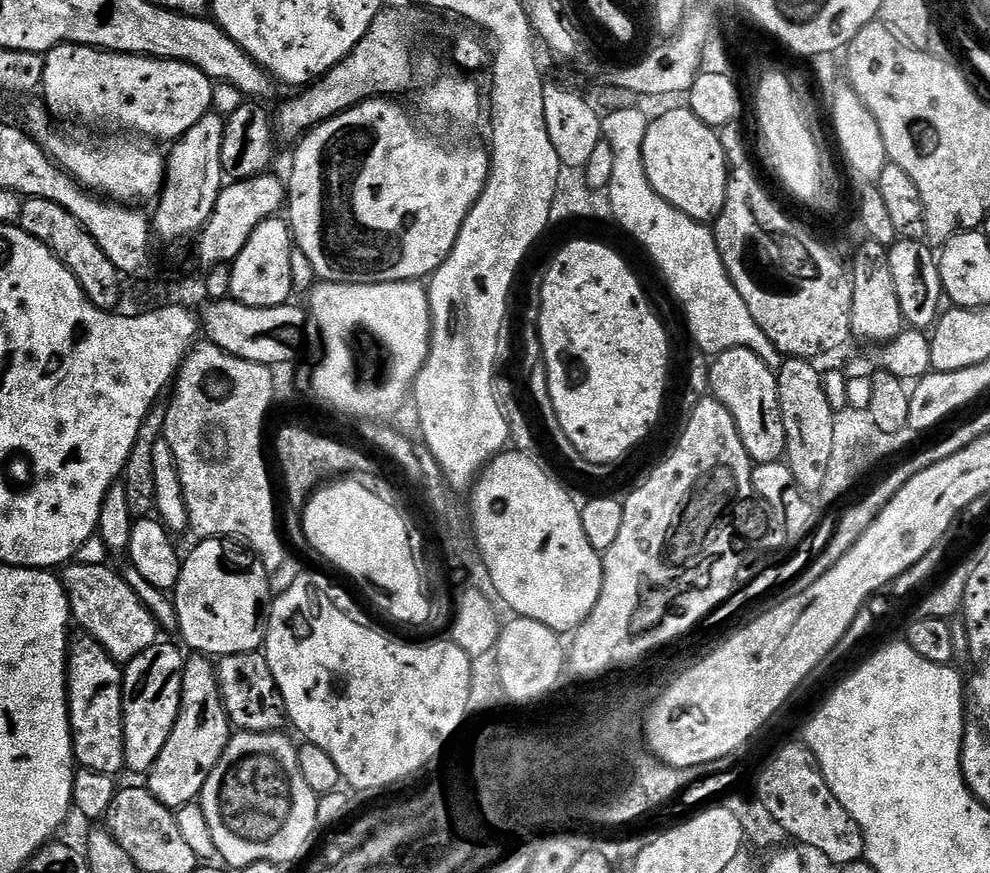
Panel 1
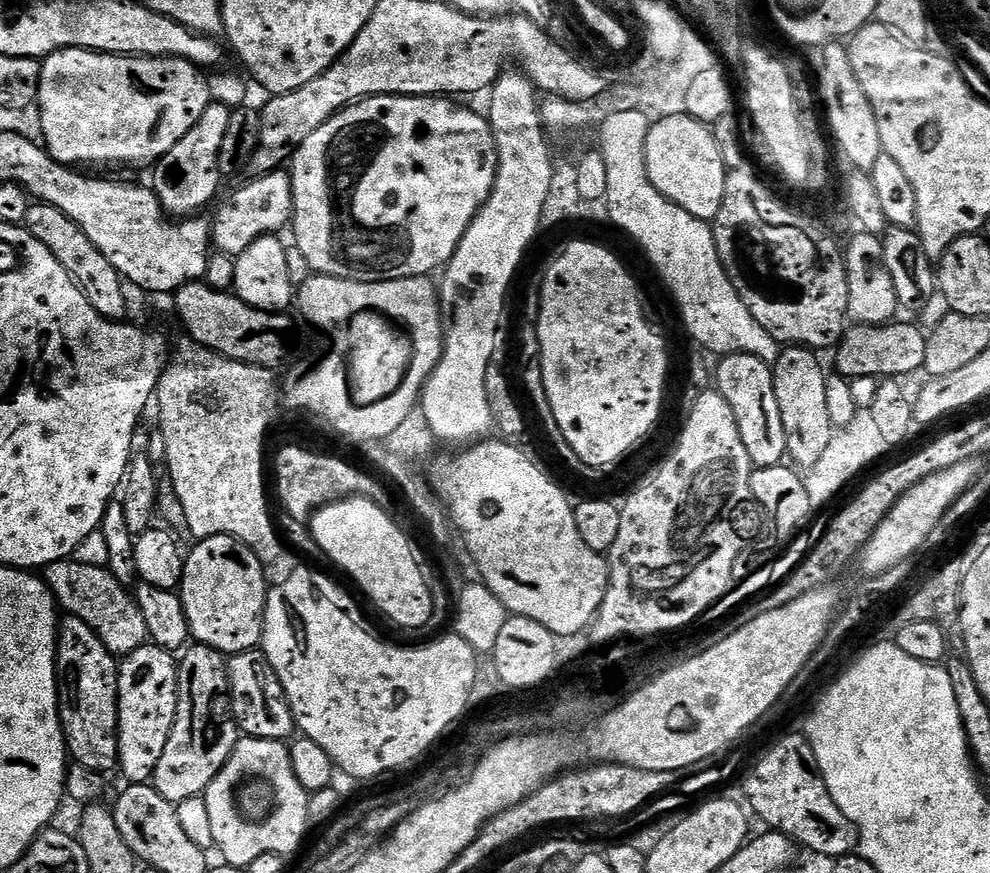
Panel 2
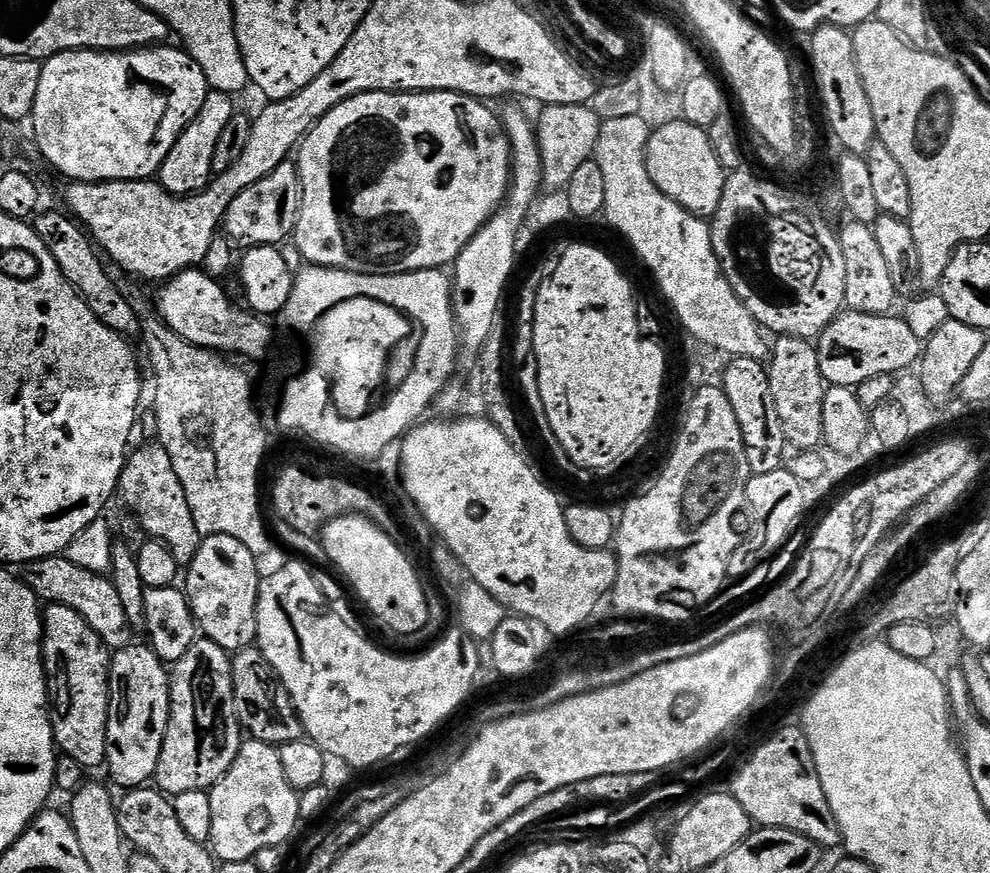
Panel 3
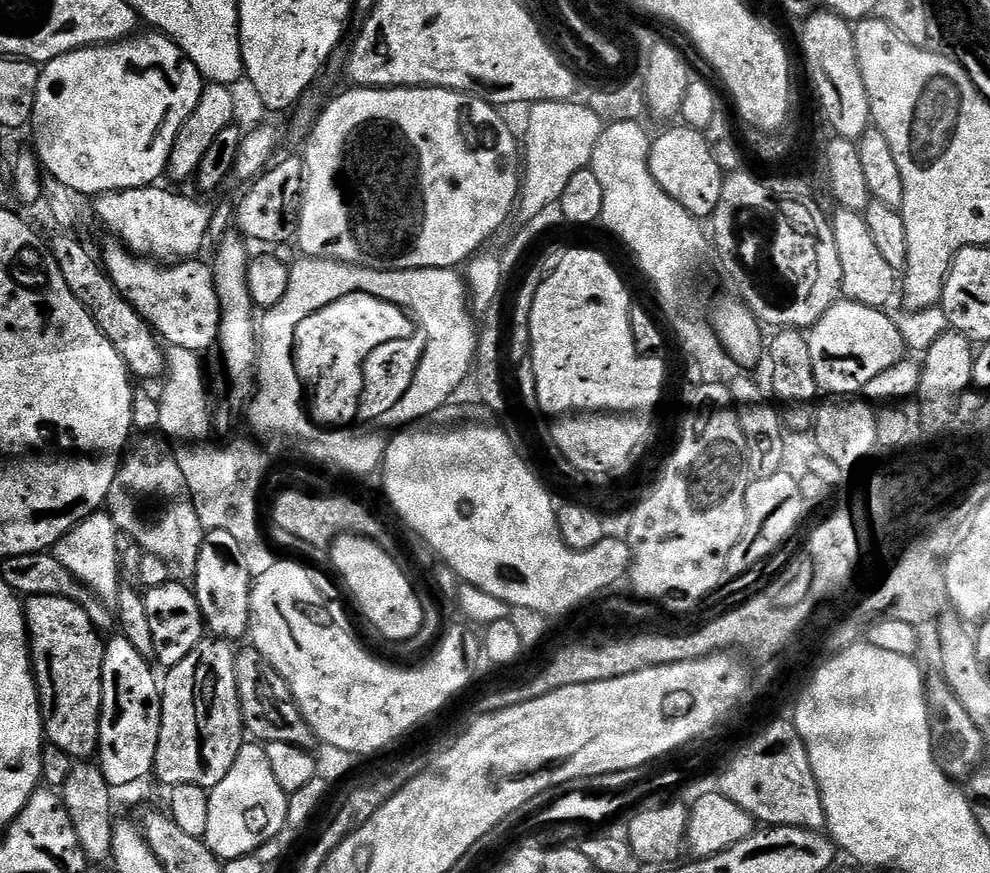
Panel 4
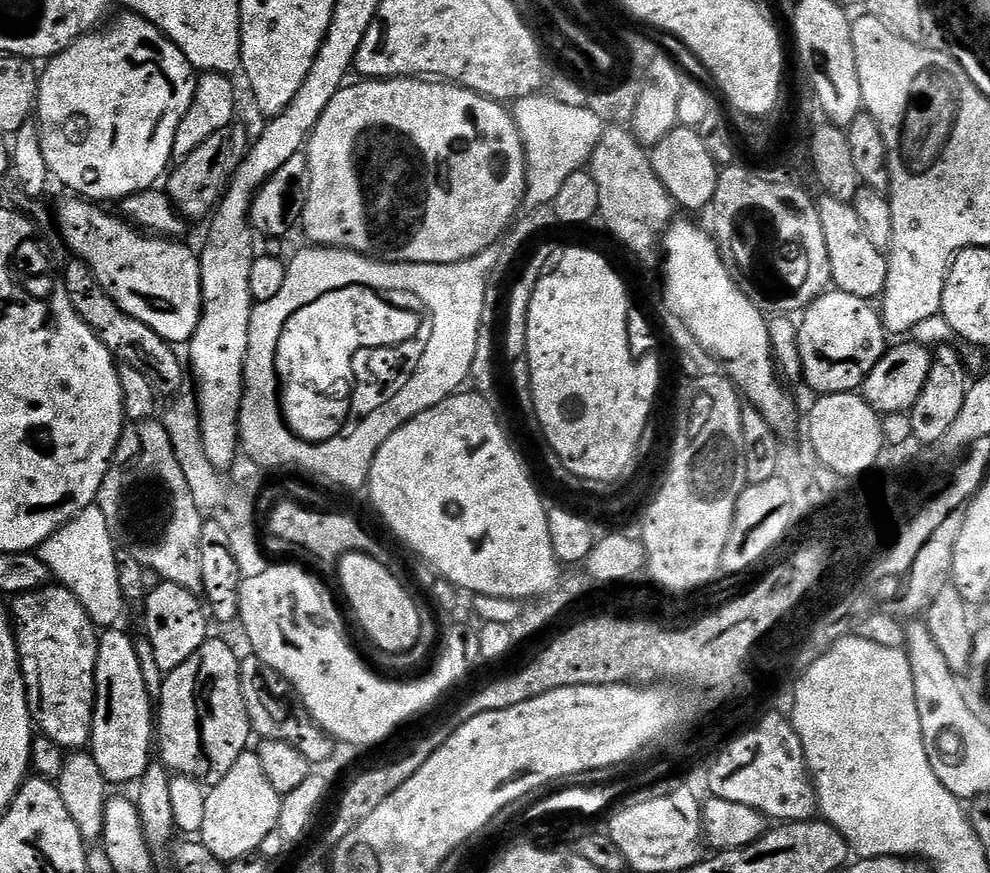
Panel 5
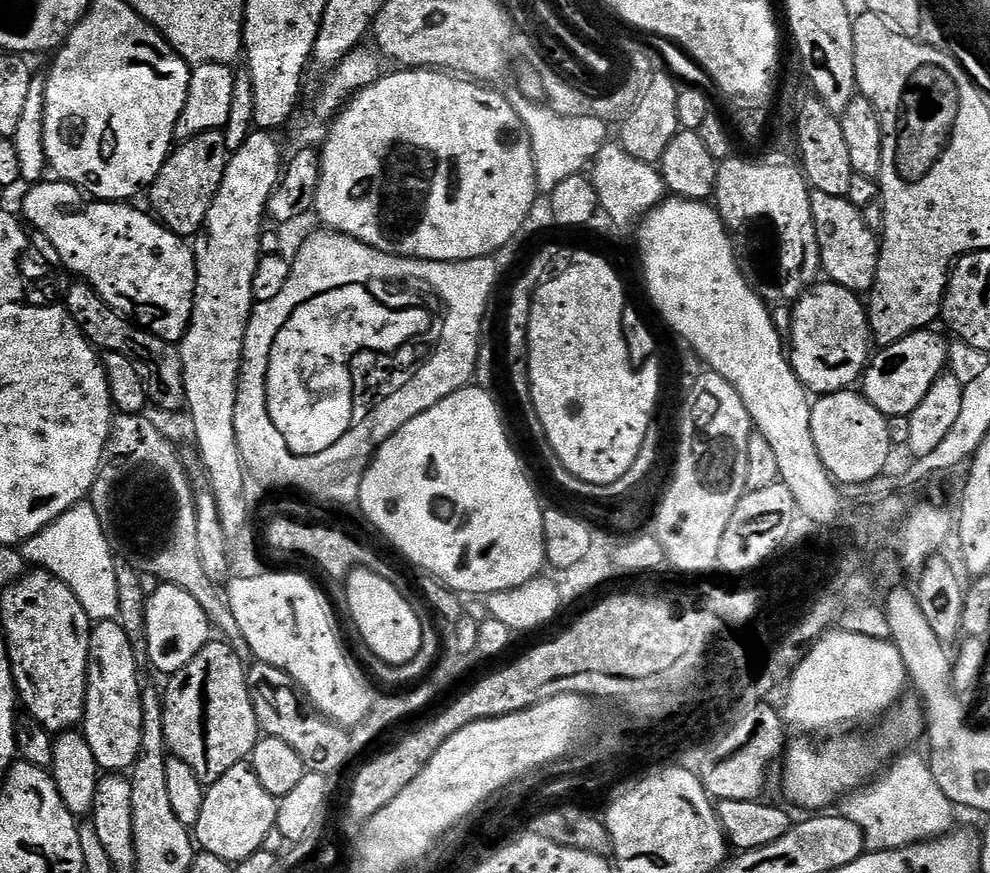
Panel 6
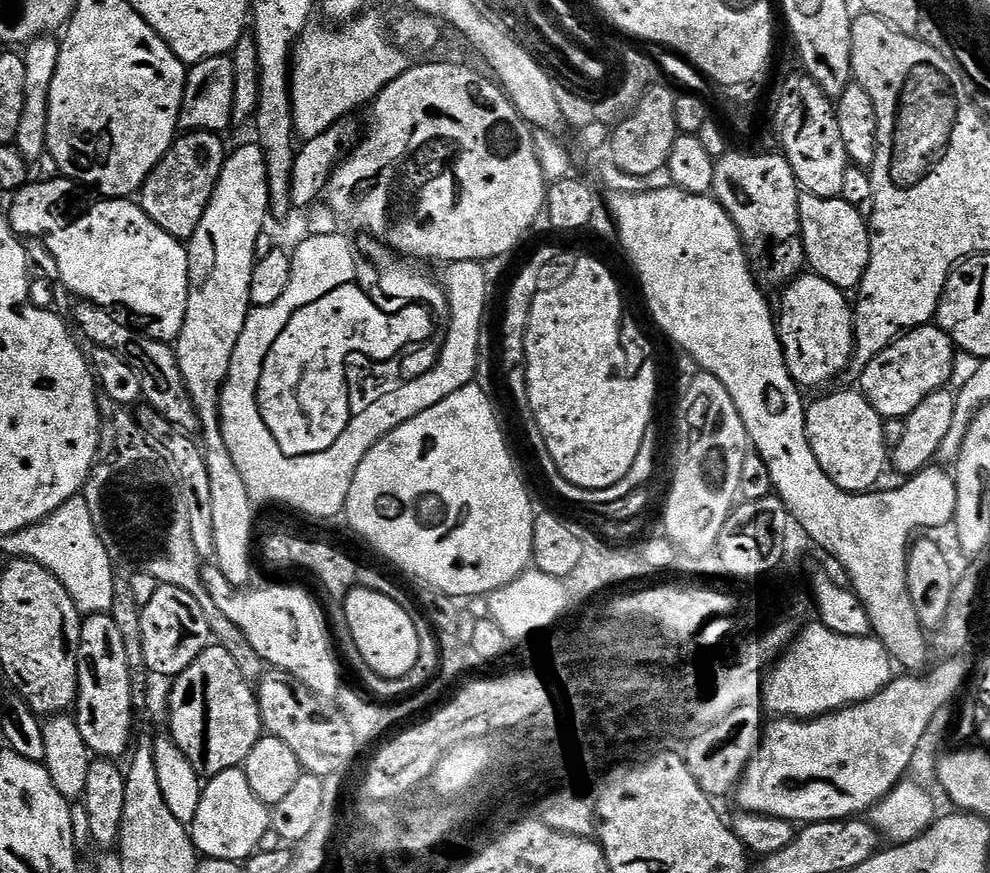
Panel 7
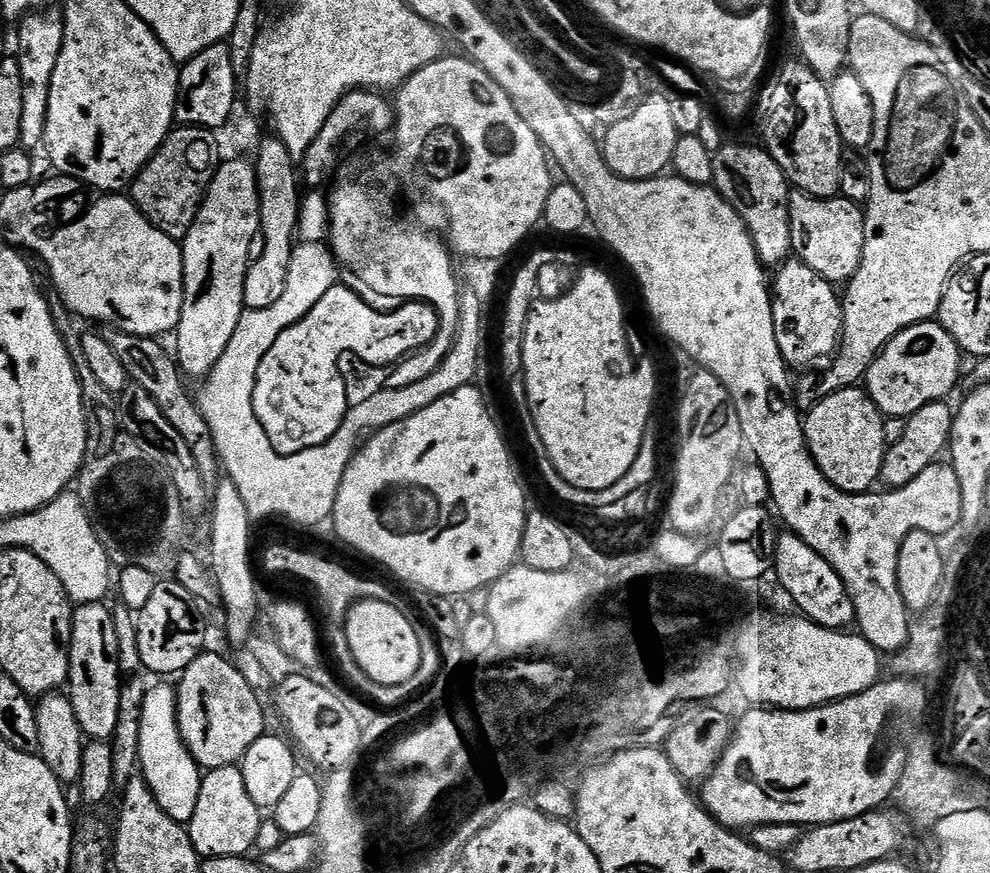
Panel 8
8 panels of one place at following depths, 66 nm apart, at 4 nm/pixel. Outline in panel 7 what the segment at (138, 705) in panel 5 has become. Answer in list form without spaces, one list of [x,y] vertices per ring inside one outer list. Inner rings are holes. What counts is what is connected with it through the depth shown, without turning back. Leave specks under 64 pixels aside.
[[[110,614],[85,615],[78,642],[78,694],[74,719],[86,746],[100,758],[120,758],[134,740],[132,730],[132,683],[126,645]],[[129,743],[129,746],[128,746]]]

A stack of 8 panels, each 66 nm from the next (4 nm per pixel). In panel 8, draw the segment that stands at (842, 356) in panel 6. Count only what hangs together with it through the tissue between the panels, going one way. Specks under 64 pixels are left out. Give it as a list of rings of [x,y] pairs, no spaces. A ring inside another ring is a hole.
[[[789,258],[775,269],[776,280],[771,281],[772,317],[774,318],[775,338],[784,361],[793,369],[808,366],[826,356],[831,357],[838,349],[840,336],[844,330],[844,307],[839,291],[822,274],[814,274],[798,258]]]

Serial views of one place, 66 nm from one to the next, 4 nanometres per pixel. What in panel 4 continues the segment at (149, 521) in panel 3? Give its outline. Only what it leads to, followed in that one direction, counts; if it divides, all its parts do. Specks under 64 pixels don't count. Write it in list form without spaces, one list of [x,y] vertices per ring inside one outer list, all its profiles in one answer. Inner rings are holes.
[[[144,434],[140,438],[141,440],[137,444],[135,441],[127,455],[121,459],[120,468],[114,478],[114,486],[110,486],[106,511],[112,516],[120,534],[125,537],[128,535],[127,539],[139,546],[141,552],[160,558],[166,564],[173,581],[191,581],[196,575],[198,554],[202,550],[206,533],[202,522],[198,522],[198,510],[194,510],[190,486],[186,486],[186,478],[178,466],[178,458],[163,435]]]

